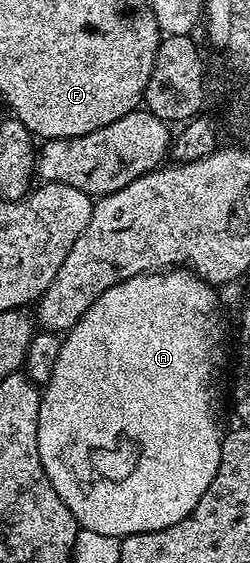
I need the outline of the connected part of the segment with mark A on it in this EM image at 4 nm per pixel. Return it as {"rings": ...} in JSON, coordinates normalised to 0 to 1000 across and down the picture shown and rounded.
{"rings":[[[680,478],[672,481],[596,481],[584,488],[544,488],[484,503],[444,506],[316,563],[284,586],[256,590],[236,634],[220,639],[220,655],[196,679],[164,694],[156,726],[156,819],[188,840],[188,854],[236,876],[236,890],[284,904],[312,938],[364,947],[412,947],[412,954],[460,954],[488,959],[504,950],[604,947],[668,940],[796,897],[796,883],[828,876],[828,861],[860,847],[884,817],[884,664],[900,659],[900,581],[884,575],[884,545],[868,540],[872,512],[824,503],[752,478]]]}

